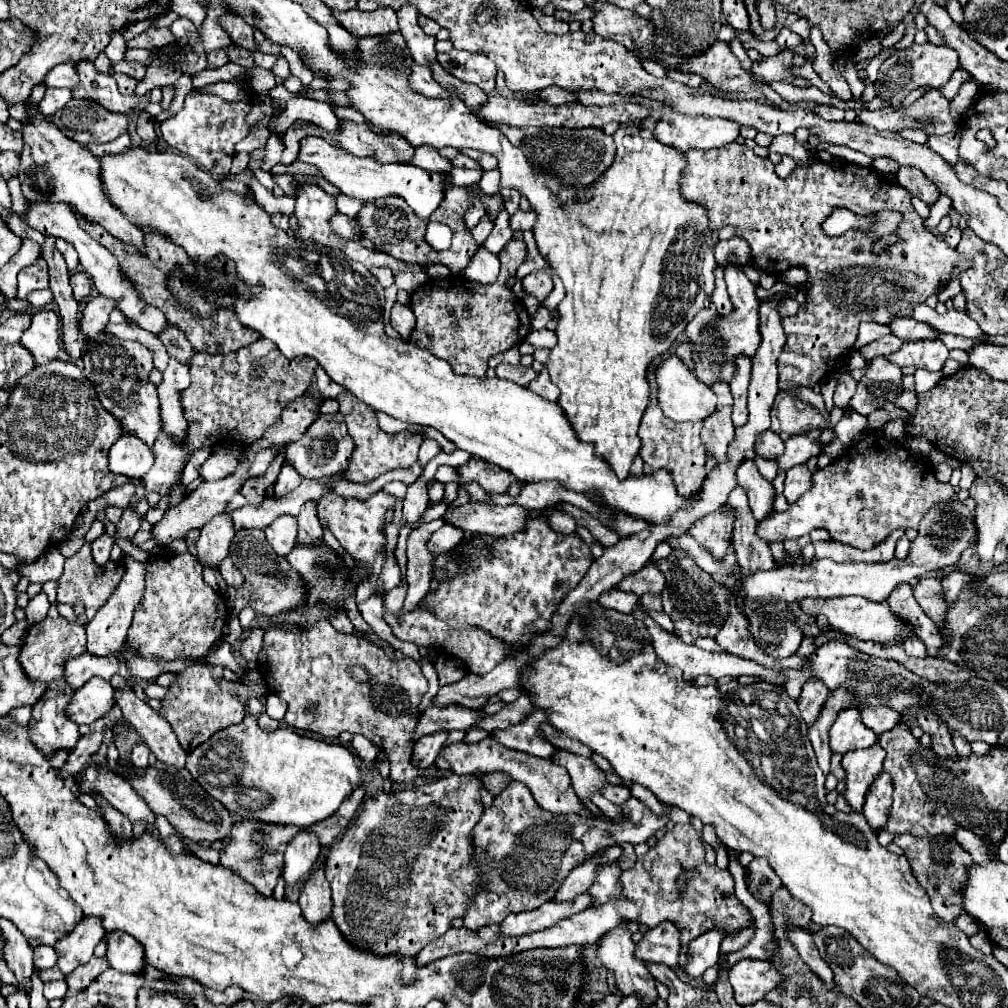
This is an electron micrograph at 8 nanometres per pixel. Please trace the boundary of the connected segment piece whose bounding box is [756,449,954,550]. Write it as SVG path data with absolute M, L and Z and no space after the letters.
M877 449L851 450L848 457L862 457L856 466L830 464L818 470L812 480L814 486L800 500L784 512L774 512L770 518L758 522L756 536L764 542L798 540L816 528L830 532L834 542L842 542L860 550L868 550L884 542L894 530L918 528L920 518L944 500L952 500L954 488L934 478L934 472L926 460L918 458L878 458Z

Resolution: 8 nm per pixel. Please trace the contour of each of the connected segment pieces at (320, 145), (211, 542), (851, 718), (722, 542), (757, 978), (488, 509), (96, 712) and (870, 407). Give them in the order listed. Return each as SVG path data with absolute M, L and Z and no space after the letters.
M304 138L302 146L300 146L300 160L316 164L320 168L322 176L328 182L332 182L334 186L338 186L342 190L342 194L346 194L346 196L360 198L362 202L378 200L384 196L400 196L414 210L414 214L424 220L428 220L432 216L432 212L440 206L440 202L446 194L446 188L454 186L450 176L430 174L430 172L426 172L418 166L412 166L412 164L380 166L372 158L356 158L356 156L348 154L346 150L332 148L322 138Z
M228 512L212 518L208 526L200 528L200 538L196 542L198 558L216 568L228 556L234 534L236 530L232 526L232 518L228 518Z
M858 710L840 712L828 736L830 736L830 750L836 754L846 754L848 750L858 748L870 748L878 740L878 736L862 724Z
M722 508L714 514L708 514L708 516L700 518L688 530L688 534L692 538L696 538L696 542L700 546L710 550L710 554L714 558L722 558L732 548L732 542L730 542L732 524L734 524L734 510L724 512L724 508Z
M740 960L728 974L734 988L734 998L740 1006L762 1000L766 992L770 992L784 980L784 974L780 970L776 970L770 962L760 960Z
M468 502L458 508L450 508L444 514L444 522L452 524L466 534L514 534L518 530L524 530L526 508L522 506L488 506L478 502Z
M92 678L72 696L72 702L68 704L68 718L72 718L72 722L76 724L92 724L94 720L108 714L112 702L110 682Z
M884 356L874 358L868 364L864 378L858 382L856 394L850 400L852 410L868 416L884 406L884 402L894 402L896 396L902 392L900 380L902 372L896 364L888 362Z

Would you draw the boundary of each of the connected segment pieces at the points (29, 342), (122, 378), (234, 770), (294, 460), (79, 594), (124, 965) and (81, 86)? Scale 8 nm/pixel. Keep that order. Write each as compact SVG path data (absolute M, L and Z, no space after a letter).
M38 310L32 314L28 330L20 336L22 346L34 356L36 364L48 364L62 350L60 318L52 310Z
M88 338L88 352L84 354L84 376L92 382L106 412L116 416L122 426L122 434L132 434L140 438L146 446L154 446L160 432L160 406L156 386L148 380L152 364L152 354L146 346L128 340L114 340L116 344L100 344Z
M252 714L192 750L186 770L212 798L240 818L302 828L330 818L344 798L362 784L358 758L348 748L306 738L288 728L266 732Z
M320 414L308 426L304 436L286 448L284 462L288 462L290 466L296 466L296 470L300 470L302 478L318 480L318 478L326 478L326 476L344 472L352 458L352 450L354 450L354 442L346 430L342 414Z
M84 544L82 550L78 554L74 554L72 558L68 558L64 564L64 572L58 578L58 602L60 604L74 604L76 600L82 600L84 612L89 622L94 618L98 608L102 608L104 602L112 596L112 592L120 584L122 576L124 576L124 564L120 560L118 562L110 560L104 568L96 566L92 560L92 554L90 554L90 546Z
M114 930L114 934L106 934L106 944L106 960L110 968L118 970L120 974L142 974L142 970L146 968L144 950L130 934Z
M76 62L78 70L78 86L72 90L74 98L86 98L92 102L98 102L110 112L122 112L128 114L132 108L136 108L136 102L140 96L122 96L116 88L116 80L112 74L102 74L96 72L92 62Z

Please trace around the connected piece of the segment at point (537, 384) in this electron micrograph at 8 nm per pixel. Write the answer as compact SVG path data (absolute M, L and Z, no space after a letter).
M544 368L544 370L538 374L538 378L532 380L526 388L532 390L532 392L536 392L538 396L542 396L542 398L546 398L546 400L556 400L558 394L560 394L560 390L550 382L550 376L548 376L548 370L546 370L546 368Z

